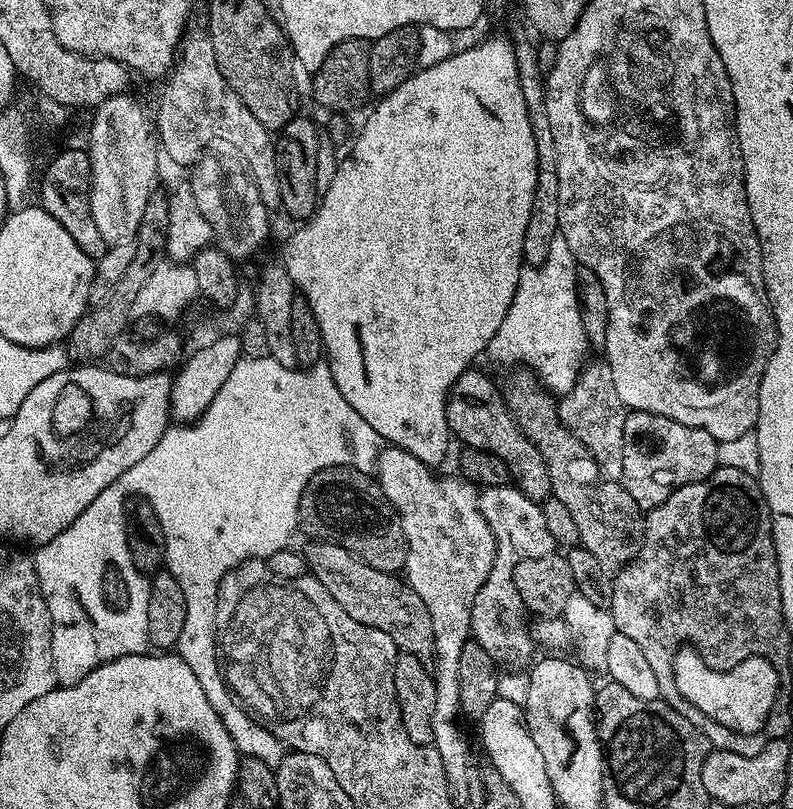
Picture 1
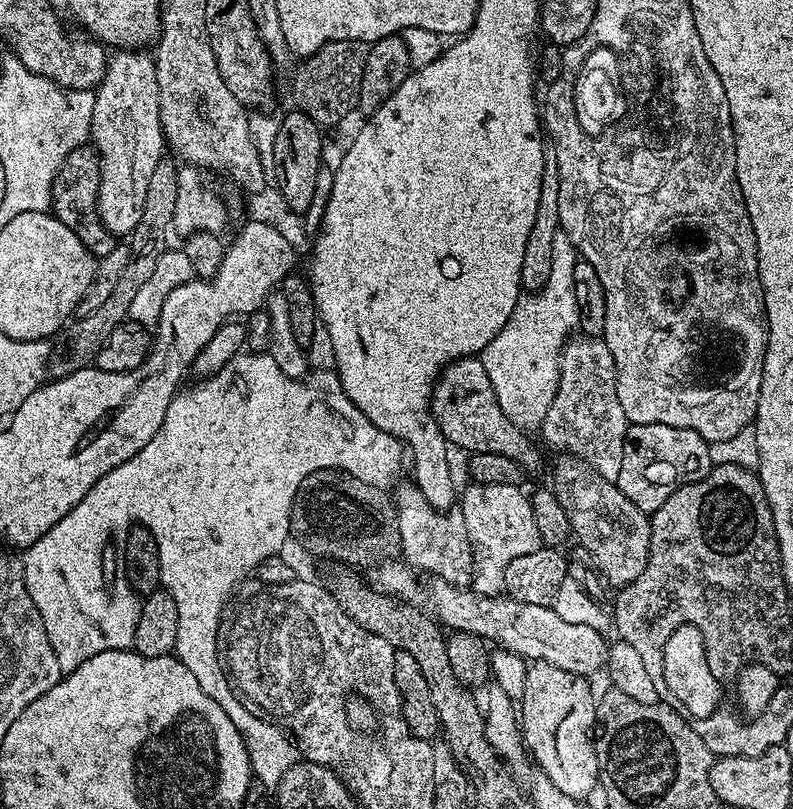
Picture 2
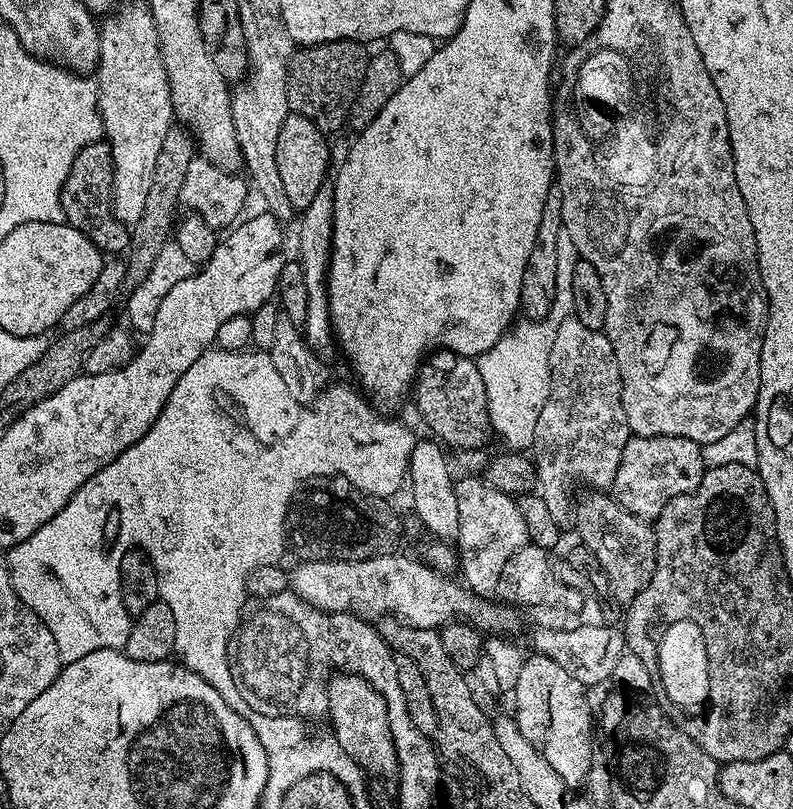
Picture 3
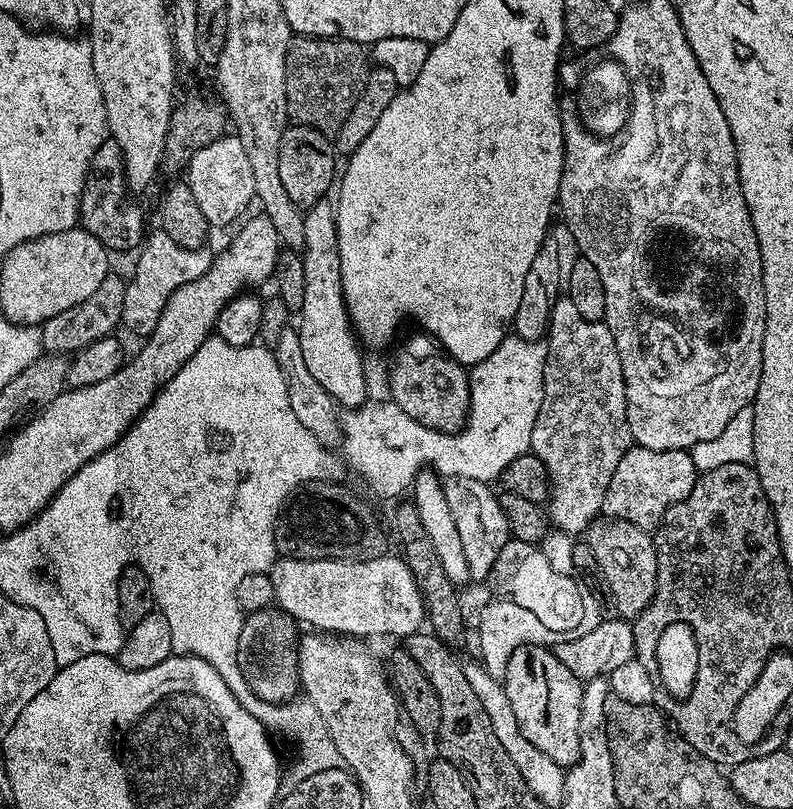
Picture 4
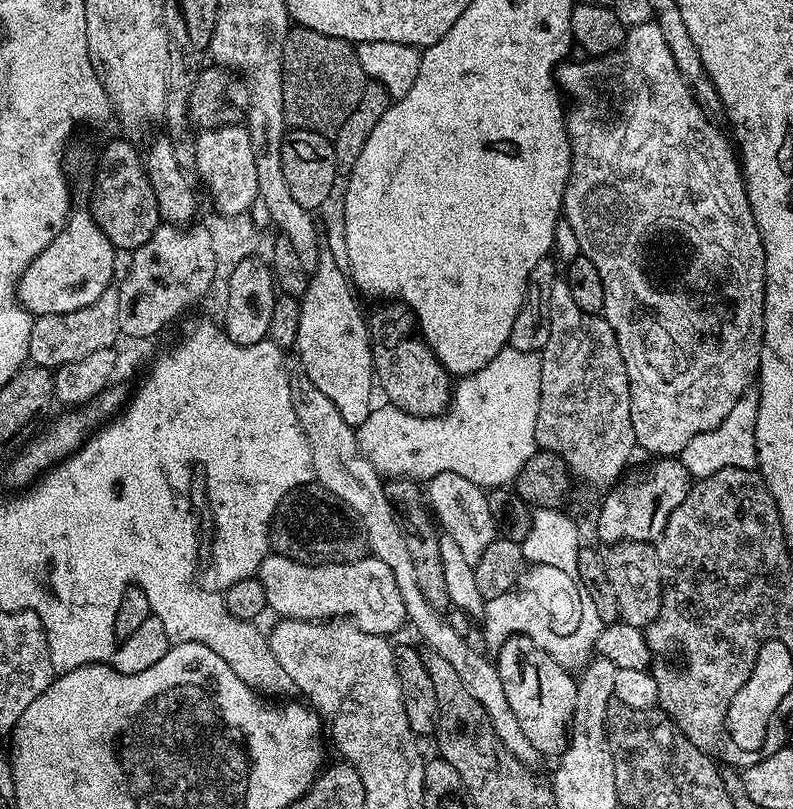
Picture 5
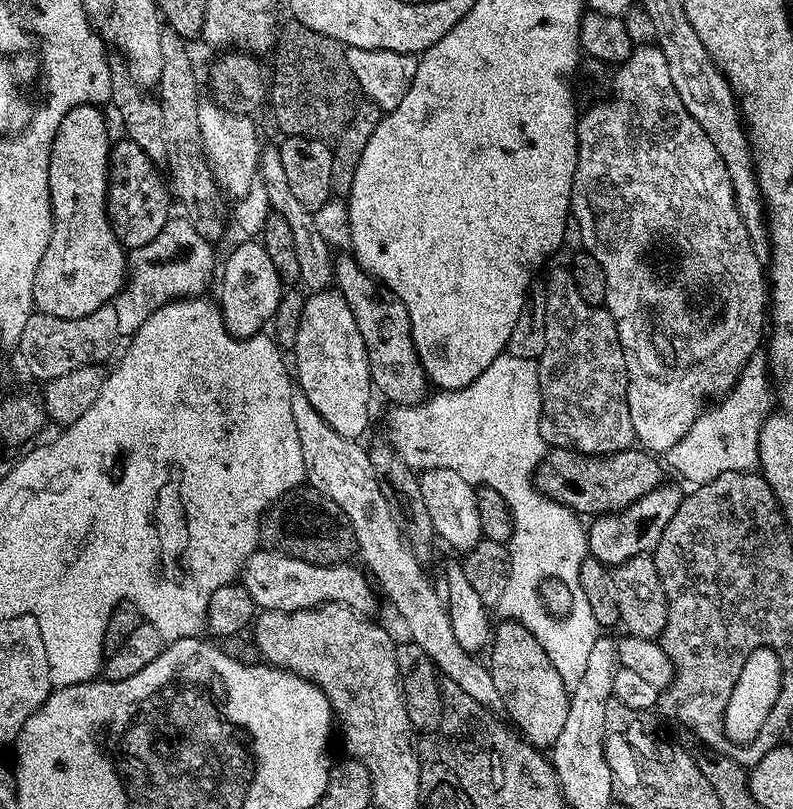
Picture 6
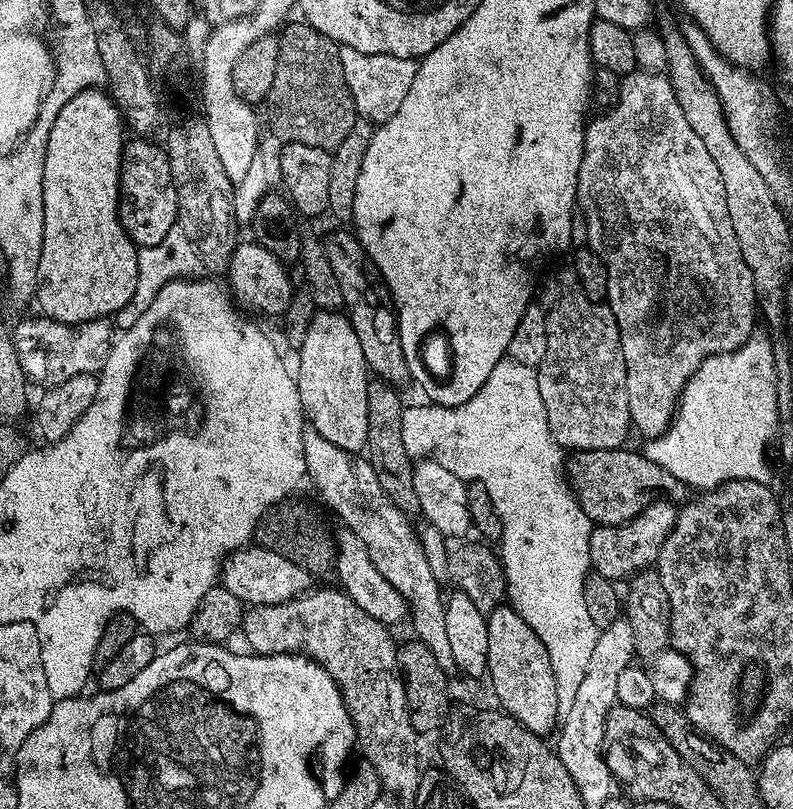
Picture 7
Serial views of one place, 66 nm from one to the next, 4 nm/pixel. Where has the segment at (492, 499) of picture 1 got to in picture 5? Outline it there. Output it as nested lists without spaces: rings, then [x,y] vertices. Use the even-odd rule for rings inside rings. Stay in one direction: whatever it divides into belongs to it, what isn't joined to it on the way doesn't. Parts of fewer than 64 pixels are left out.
[[[453,472],[434,474],[434,478],[426,484],[426,502],[443,533],[454,538],[458,550],[462,550],[467,560],[474,562],[482,558],[486,548],[497,539],[498,529],[487,506],[485,489],[470,482],[470,478],[462,478],[462,474]]]

